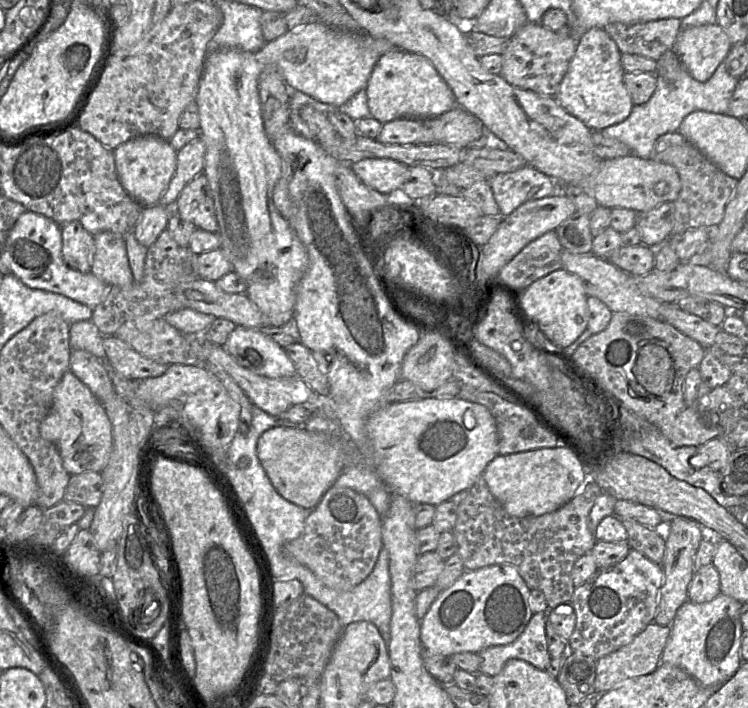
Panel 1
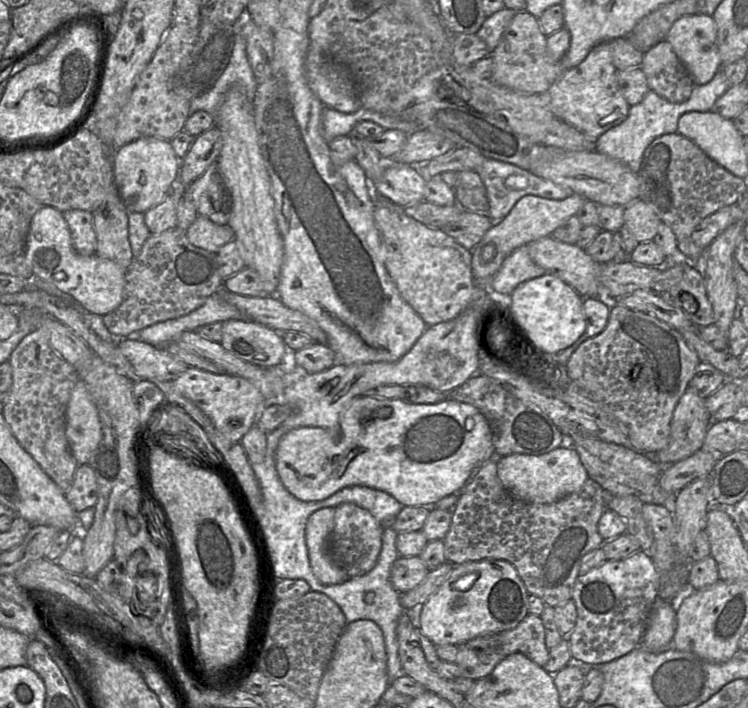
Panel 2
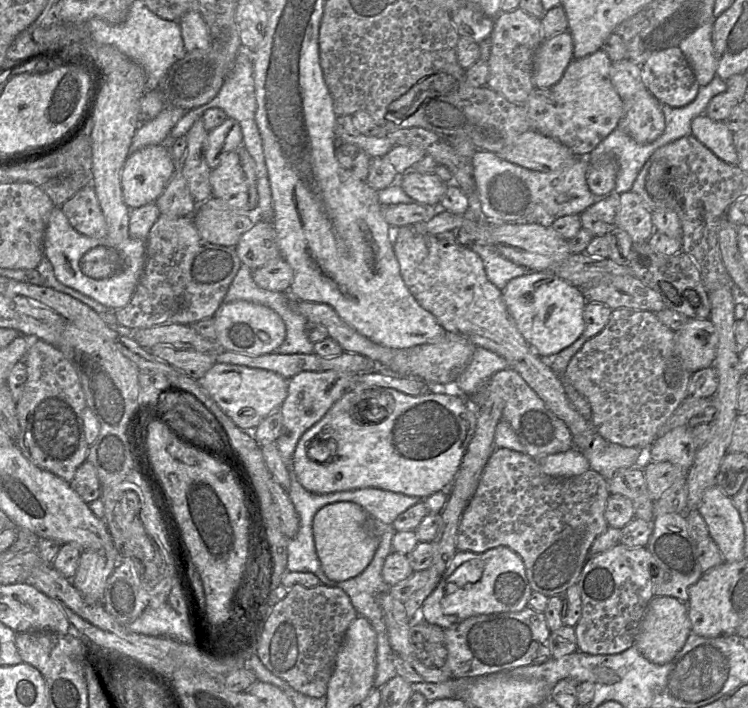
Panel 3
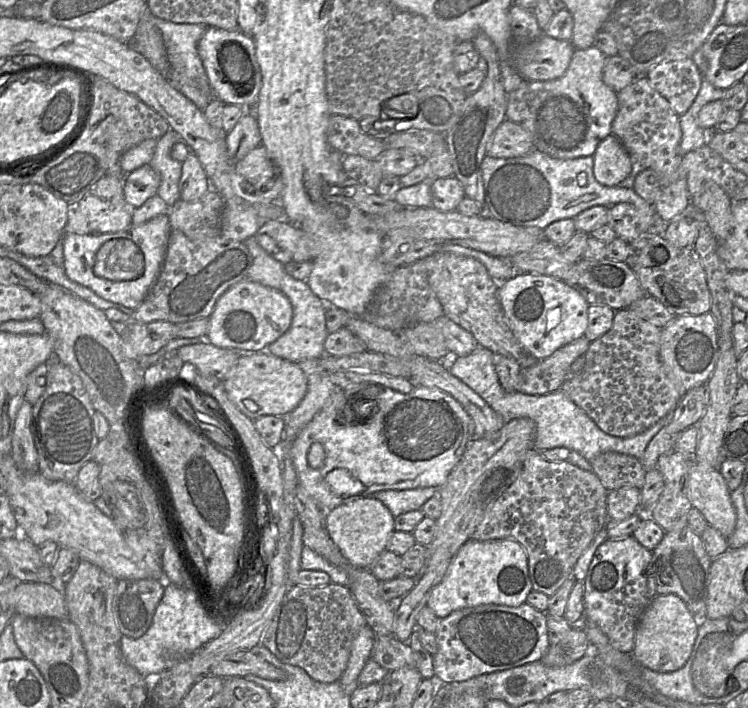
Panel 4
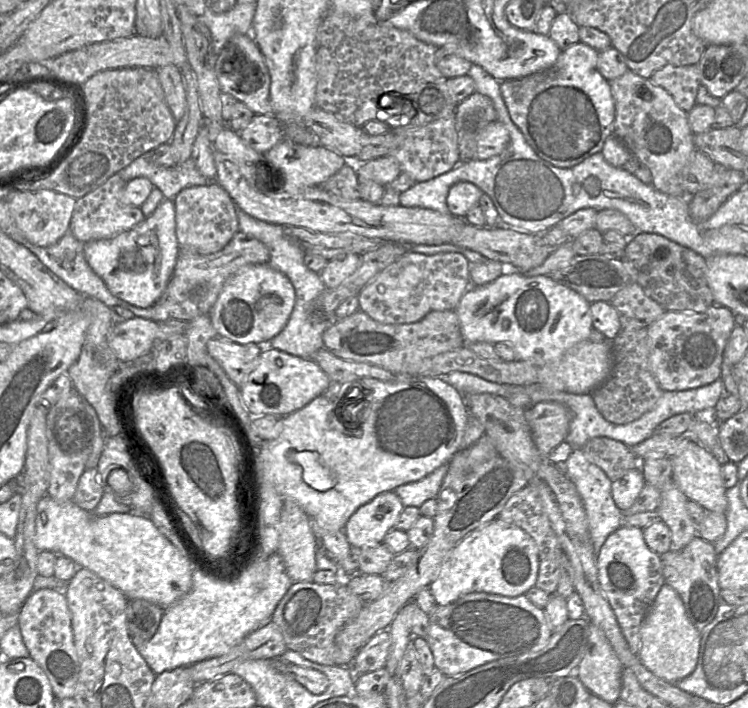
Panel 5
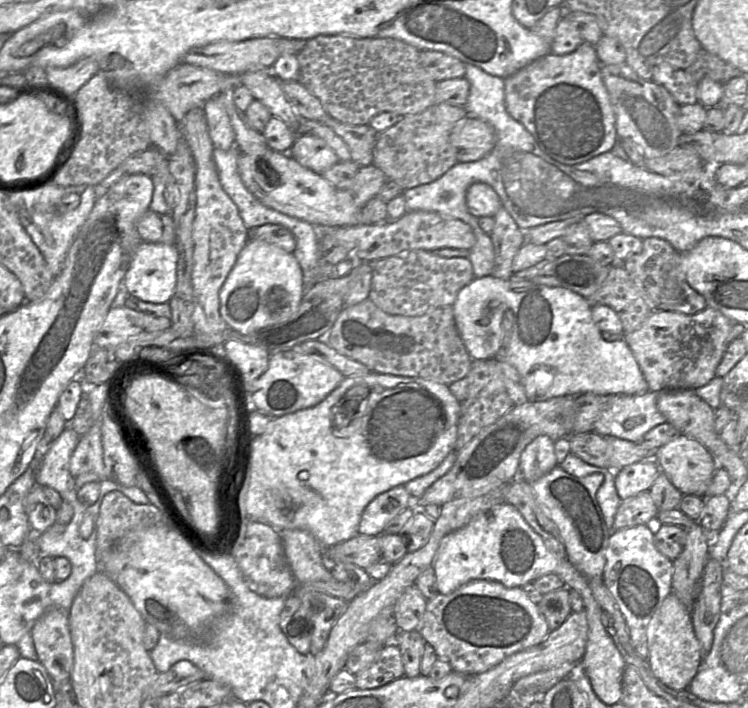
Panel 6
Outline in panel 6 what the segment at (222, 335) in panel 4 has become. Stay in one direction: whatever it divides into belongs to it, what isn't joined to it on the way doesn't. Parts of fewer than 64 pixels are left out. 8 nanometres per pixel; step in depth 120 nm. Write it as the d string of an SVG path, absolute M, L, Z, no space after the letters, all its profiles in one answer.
M249 239L239 253L233 268L221 287L219 292L219 311L229 328L246 335L286 321L297 311L303 296L303 273L293 253L264 240Z

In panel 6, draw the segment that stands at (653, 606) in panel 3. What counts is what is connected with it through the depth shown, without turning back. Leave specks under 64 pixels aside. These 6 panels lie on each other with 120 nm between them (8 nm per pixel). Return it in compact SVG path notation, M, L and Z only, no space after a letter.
M671 592L653 614L646 630L648 657L654 676L674 690L688 689L702 663L700 644L695 636L689 610Z

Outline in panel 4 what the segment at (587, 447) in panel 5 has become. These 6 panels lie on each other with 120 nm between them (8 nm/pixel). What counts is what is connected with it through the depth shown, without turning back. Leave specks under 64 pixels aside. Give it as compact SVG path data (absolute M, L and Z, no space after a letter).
M609 451L600 453L589 462L608 491L624 486L641 490L644 485L646 470L636 457Z

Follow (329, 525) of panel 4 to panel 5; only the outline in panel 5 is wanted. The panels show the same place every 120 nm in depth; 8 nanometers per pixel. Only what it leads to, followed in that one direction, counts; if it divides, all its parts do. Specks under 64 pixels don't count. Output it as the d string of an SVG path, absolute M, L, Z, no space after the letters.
M394 490L380 493L360 506L343 529L353 549L382 543L386 534L395 528L403 508Z

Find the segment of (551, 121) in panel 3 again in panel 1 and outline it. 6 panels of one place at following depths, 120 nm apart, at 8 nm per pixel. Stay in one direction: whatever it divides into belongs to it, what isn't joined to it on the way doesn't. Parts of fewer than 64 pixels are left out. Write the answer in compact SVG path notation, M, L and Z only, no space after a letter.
M593 27L578 39L575 55L559 85L555 98L568 113L583 122L592 131L602 131L624 121L633 109L634 104L624 84L624 74L621 52L615 41L603 28Z

